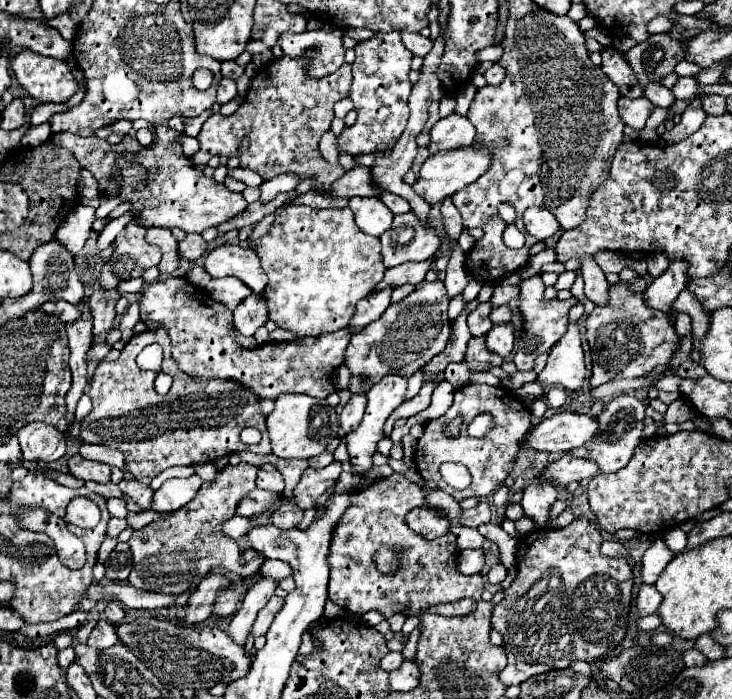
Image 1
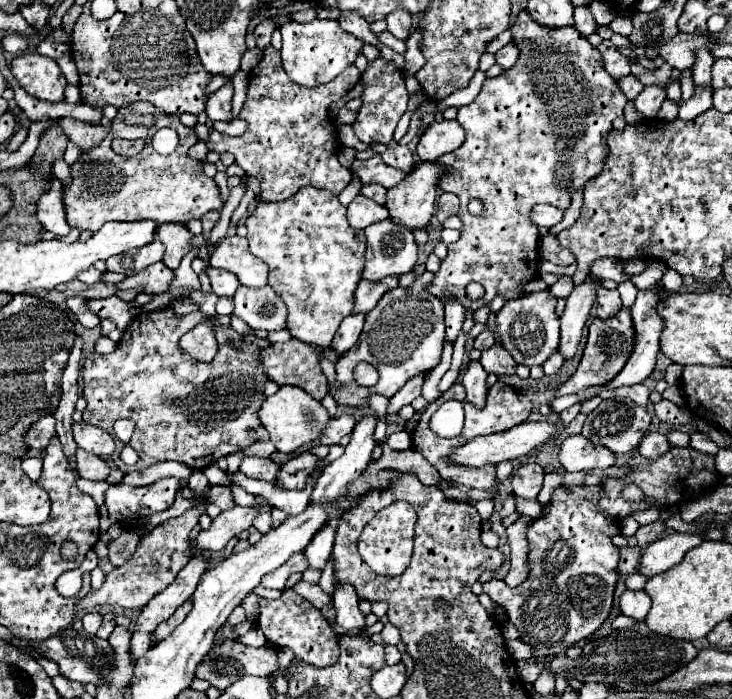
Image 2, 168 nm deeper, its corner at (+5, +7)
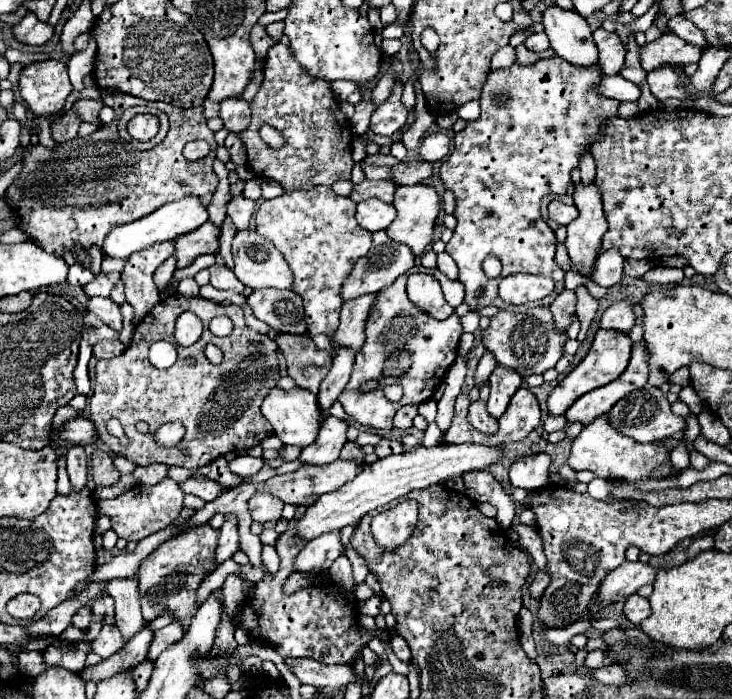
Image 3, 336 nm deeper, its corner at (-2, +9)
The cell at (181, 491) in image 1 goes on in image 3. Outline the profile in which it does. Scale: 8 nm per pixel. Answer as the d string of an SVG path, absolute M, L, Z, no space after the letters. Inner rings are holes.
M167 478L155 486L139 484L113 500L99 502L99 512L107 514L111 518L111 522L113 522L111 528L117 532L117 536L125 538L125 540L133 540L133 542L167 528L179 516L181 508L183 508L183 492L181 492L179 484L171 478Z

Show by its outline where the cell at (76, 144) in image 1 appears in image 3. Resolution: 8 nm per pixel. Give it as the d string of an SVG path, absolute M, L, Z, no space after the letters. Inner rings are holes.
M77 100L73 104L73 110L79 114L79 118L83 122L91 122L95 126L101 126L101 120L99 120L101 108L103 108L103 104L97 100Z

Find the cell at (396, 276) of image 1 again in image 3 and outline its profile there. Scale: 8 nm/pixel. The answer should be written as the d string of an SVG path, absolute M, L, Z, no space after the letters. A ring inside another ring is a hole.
M367 294L367 296L357 296L353 300L347 300L341 310L341 324L337 332L333 334L335 340L335 350L339 346L349 346L353 350L359 350L365 340L365 322L371 314L371 308L375 304L377 294Z

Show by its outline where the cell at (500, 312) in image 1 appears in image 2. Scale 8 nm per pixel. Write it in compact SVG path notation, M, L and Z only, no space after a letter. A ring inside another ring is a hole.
M486 328L476 340L474 340L474 348L476 350L488 350L488 348L492 348L496 344L496 338L494 338L494 334L490 332L490 328Z

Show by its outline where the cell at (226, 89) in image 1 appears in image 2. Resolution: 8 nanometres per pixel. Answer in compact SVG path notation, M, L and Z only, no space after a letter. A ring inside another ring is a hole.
M224 84L220 90L216 90L208 102L206 102L206 114L212 122L220 120L220 122L232 122L234 114L232 114L232 96L234 96L234 88L232 84Z

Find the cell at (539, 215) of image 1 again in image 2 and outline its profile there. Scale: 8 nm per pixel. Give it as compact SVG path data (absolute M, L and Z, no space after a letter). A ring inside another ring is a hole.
M538 204L532 210L532 222L538 228L552 228L562 220L562 216L564 216L564 210L558 210L556 206L550 206L550 204Z

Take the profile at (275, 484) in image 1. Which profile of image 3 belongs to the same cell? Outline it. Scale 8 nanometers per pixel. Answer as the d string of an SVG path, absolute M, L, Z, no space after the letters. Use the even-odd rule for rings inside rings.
M237 456L235 460L229 462L229 470L239 476L251 476L257 474L263 468L265 460L263 458L253 458L253 456Z

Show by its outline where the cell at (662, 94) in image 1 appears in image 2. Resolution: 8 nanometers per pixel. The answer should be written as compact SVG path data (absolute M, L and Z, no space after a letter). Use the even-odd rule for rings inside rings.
M632 74L620 78L620 80L618 80L618 86L620 86L620 90L624 92L624 96L626 96L628 100L634 100L634 98L642 92L642 88L644 88Z

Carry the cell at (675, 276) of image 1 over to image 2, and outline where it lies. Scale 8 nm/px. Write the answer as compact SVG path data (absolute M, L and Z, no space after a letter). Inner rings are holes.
M662 288L658 290L642 290L638 292L636 296L636 302L632 306L632 324L634 324L634 350L626 362L626 366L622 368L622 372L610 380L606 384L608 390L616 390L620 386L634 386L634 384L640 384L642 380L646 380L652 370L654 370L654 364L656 364L656 356L658 356L658 348L660 348L660 334L662 334L662 318L656 314L656 304L664 300L664 294L662 294Z

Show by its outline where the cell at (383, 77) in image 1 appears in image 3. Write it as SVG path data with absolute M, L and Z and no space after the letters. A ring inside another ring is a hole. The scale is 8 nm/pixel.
M397 80L391 90L391 96L381 106L377 106L371 116L371 130L375 134L391 136L407 122L407 108L401 102L401 96L403 96L403 82Z

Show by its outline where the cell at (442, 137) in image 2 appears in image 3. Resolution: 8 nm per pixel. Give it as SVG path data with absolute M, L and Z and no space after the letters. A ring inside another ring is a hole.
M431 132L423 138L419 146L419 154L425 162L433 164L449 154L449 146L451 146L451 138L445 132Z

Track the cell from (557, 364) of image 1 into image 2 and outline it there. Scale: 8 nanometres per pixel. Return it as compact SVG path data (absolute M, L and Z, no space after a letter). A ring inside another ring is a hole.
M598 278L594 280L584 280L582 284L574 286L570 298L566 300L566 310L560 318L562 324L562 338L560 338L560 350L568 360L576 354L582 328L588 320L588 314L594 306L596 300L596 286L600 284Z

